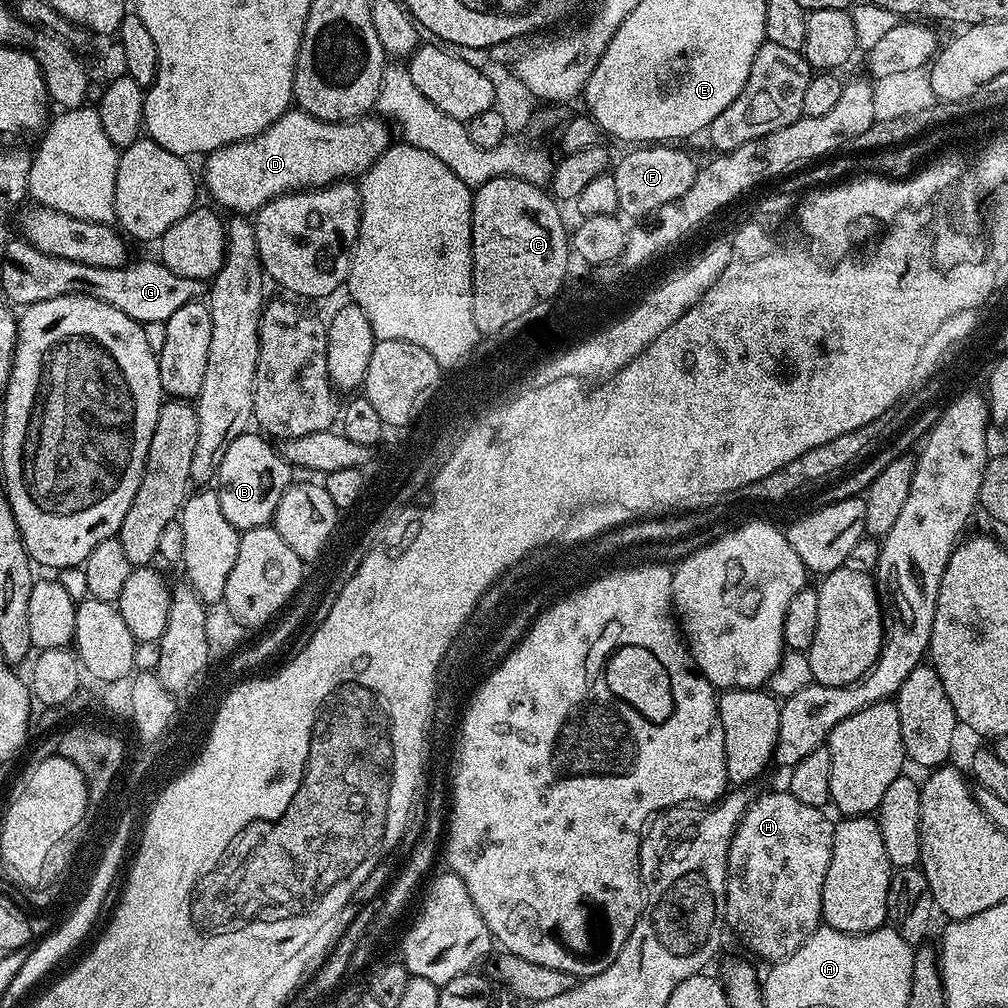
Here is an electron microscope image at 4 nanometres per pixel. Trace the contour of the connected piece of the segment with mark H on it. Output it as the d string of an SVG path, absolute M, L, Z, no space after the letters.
M786 790L768 792L749 803L744 817L734 830L728 851L726 924L731 935L733 932L754 955L761 956L767 962L785 960L821 927L822 882L826 882L826 870L830 866L834 827L833 821L828 821L828 814L825 809L798 802L798 798Z

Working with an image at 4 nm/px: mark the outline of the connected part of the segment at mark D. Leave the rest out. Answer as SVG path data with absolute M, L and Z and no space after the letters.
M289 110L278 117L265 132L207 153L208 173L205 174L204 180L208 183L209 194L221 204L221 209L229 208L229 213L232 214L255 214L262 206L287 192L324 188L328 184L344 182L367 172L368 167L388 148L390 137L387 127L389 128L389 125L376 114L335 124L314 118L309 112Z

